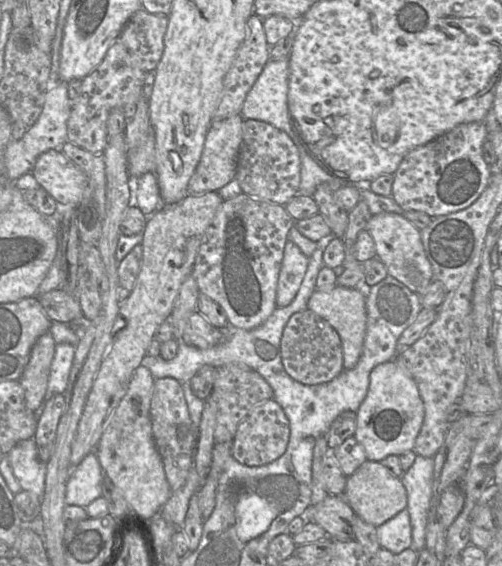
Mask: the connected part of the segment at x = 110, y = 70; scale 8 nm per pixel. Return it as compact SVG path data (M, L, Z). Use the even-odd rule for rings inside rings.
M118 39L110 46L101 63L81 81L80 95L71 101L71 112L67 120L67 140L92 152L102 154L107 142L107 120L114 108L124 108L142 95L147 73L136 67L130 54Z

